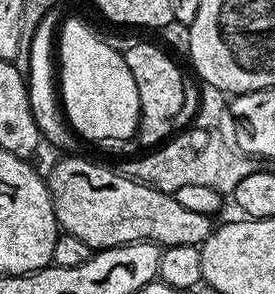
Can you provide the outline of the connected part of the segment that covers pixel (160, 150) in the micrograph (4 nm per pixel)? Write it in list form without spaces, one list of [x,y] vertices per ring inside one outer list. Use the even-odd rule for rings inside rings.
[[[208,86],[200,89],[200,108],[195,123],[184,131],[178,131],[172,138],[160,146],[141,154],[138,160],[125,160],[116,165],[115,170],[121,176],[137,180],[141,184],[151,186],[160,192],[176,194],[183,186],[211,186],[211,190],[219,190],[223,194],[232,194],[235,186],[247,178],[255,170],[241,152],[228,148],[221,141],[221,132],[217,129],[217,119],[221,111],[227,108],[226,93]]]

